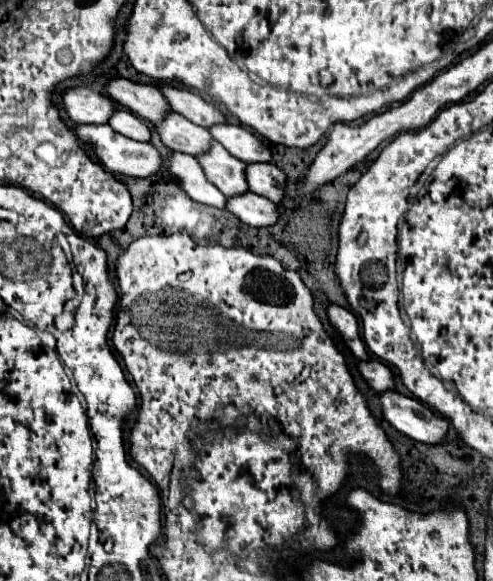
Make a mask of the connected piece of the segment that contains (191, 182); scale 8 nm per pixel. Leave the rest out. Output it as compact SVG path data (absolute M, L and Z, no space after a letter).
M172 152L170 176L178 180L182 190L190 194L192 200L214 208L226 206L226 196L206 180L206 174L202 172L202 166L198 164L196 158L182 152Z

